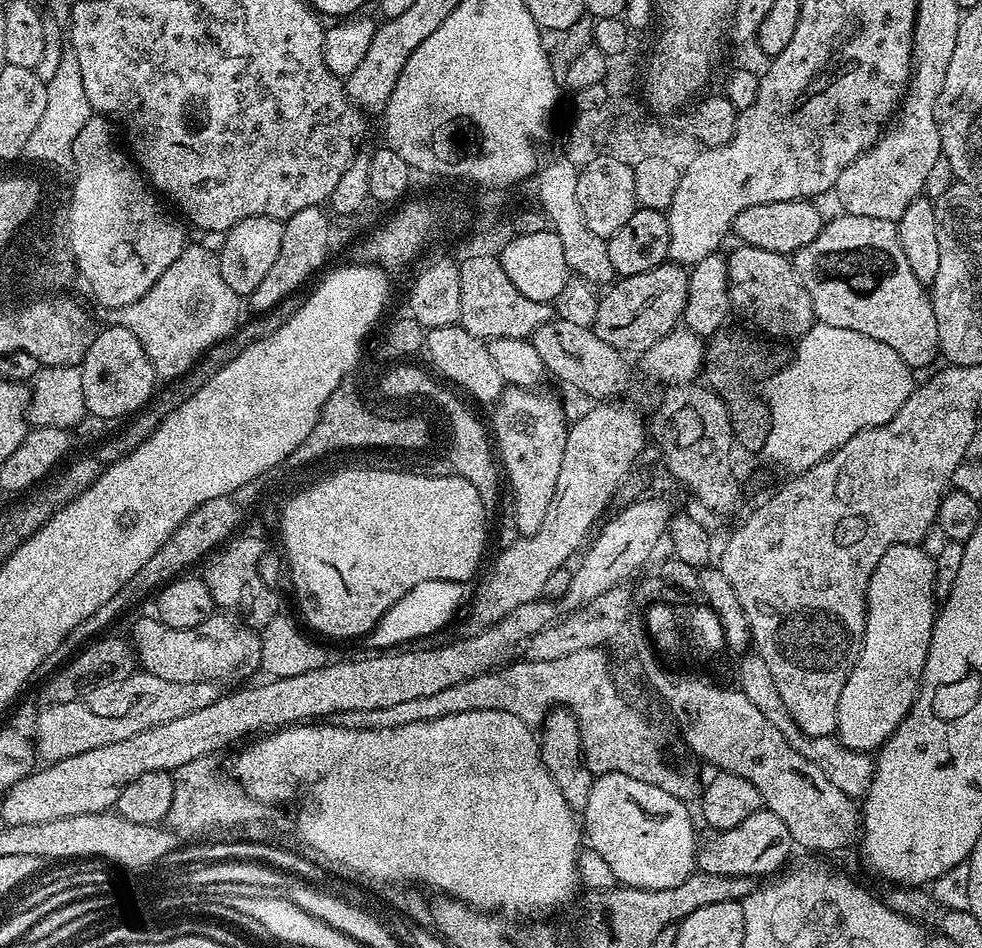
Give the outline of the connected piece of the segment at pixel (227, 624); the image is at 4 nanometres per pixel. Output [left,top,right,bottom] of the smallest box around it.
[130,614,261,682]

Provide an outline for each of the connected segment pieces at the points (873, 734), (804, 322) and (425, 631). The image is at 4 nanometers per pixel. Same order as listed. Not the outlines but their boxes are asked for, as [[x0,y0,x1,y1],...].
[[835,544,938,754],[726,244,816,338],[364,580,467,651]]

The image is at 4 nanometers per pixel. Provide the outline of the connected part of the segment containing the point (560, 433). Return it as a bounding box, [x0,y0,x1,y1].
[492,385,570,536]

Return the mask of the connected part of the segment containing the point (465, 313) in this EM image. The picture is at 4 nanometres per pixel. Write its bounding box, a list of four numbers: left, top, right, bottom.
[459,254,553,341]

